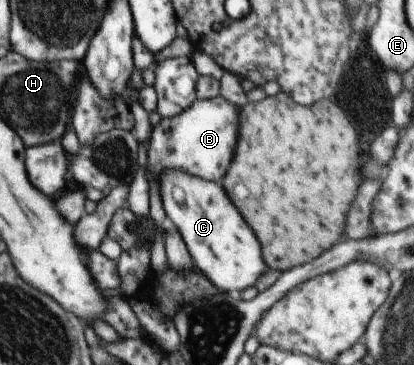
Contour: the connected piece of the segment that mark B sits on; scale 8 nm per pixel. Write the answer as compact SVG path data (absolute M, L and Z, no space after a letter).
M219 94L211 99L194 101L175 117L161 118L153 127L147 152L148 166L155 173L158 183L161 172L166 169L182 169L207 181L222 182L238 140L238 116L240 110Z

